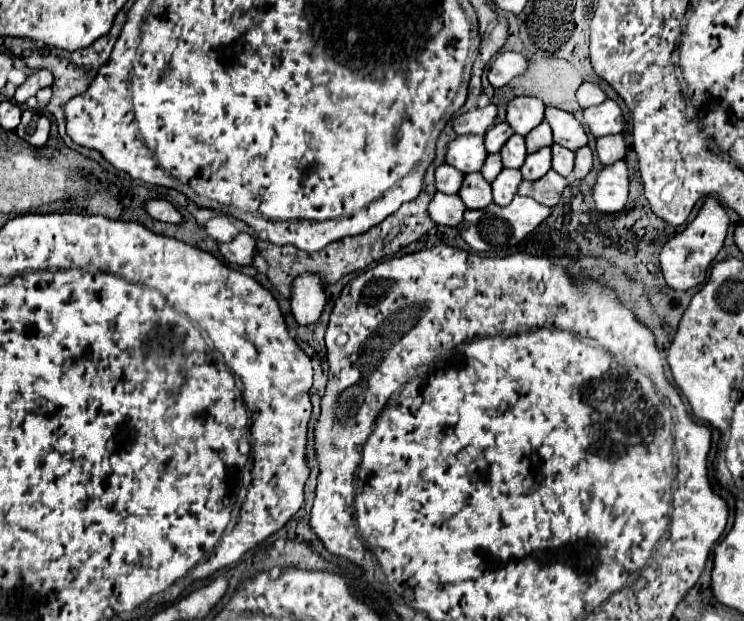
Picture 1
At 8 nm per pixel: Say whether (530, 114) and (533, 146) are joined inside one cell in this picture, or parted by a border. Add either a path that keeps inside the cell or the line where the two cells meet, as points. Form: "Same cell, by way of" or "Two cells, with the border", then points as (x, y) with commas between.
Two cells, with the border (525, 137), (532, 130), (534, 130), (536, 126), (542, 124), (542, 122), (545, 119)

